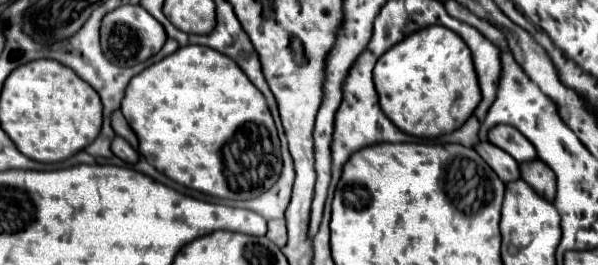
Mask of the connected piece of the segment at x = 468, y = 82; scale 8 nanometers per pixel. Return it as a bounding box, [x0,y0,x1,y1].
[373,25,481,137]

